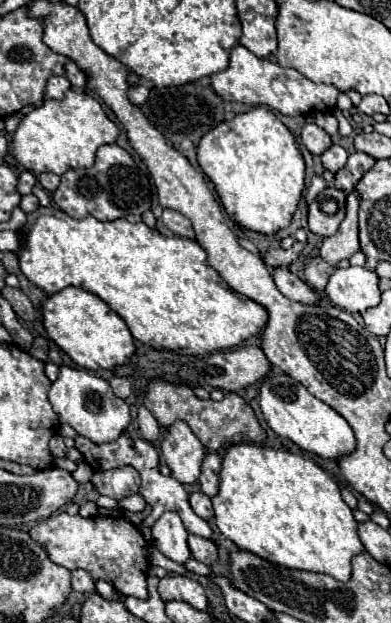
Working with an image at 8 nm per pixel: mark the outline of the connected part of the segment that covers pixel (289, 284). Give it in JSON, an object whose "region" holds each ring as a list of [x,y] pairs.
{"region":[[[277,266],[277,268],[271,270],[271,274],[273,274],[273,278],[275,278],[277,288],[279,288],[285,296],[289,296],[291,300],[301,300],[301,302],[305,302],[305,304],[319,304],[319,298],[315,296],[313,288],[309,288],[309,286],[307,286],[299,276],[295,276],[291,270]]]}

